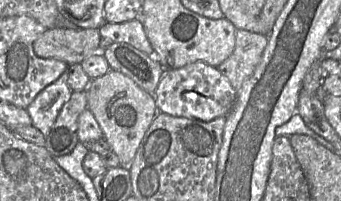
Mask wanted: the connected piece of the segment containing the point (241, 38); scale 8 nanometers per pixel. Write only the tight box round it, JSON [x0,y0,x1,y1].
[217,29,267,92]

